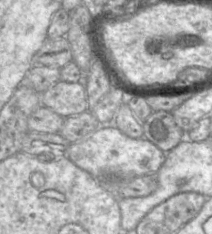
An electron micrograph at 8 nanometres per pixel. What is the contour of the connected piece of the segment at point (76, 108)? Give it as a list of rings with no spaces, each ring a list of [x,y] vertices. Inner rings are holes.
[[[58,81],[41,94],[41,104],[61,117],[68,118],[88,110],[85,87],[82,81]]]

